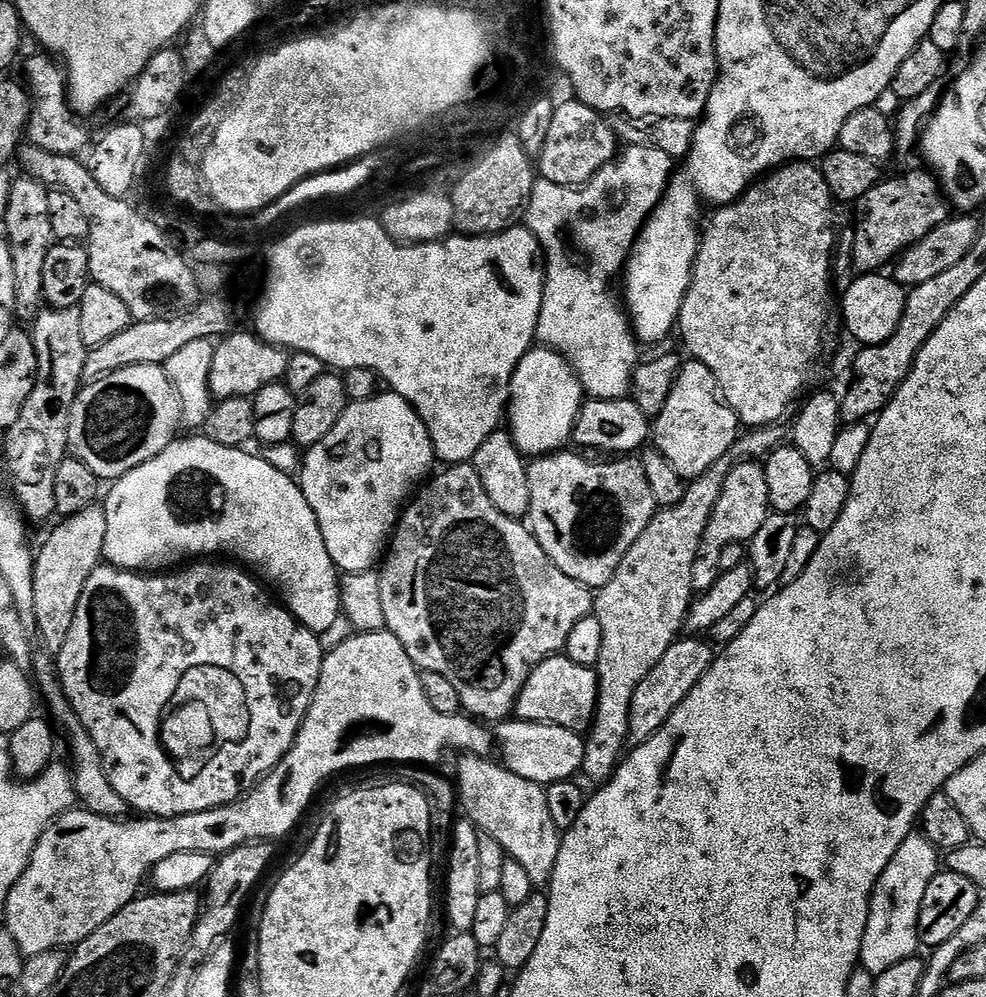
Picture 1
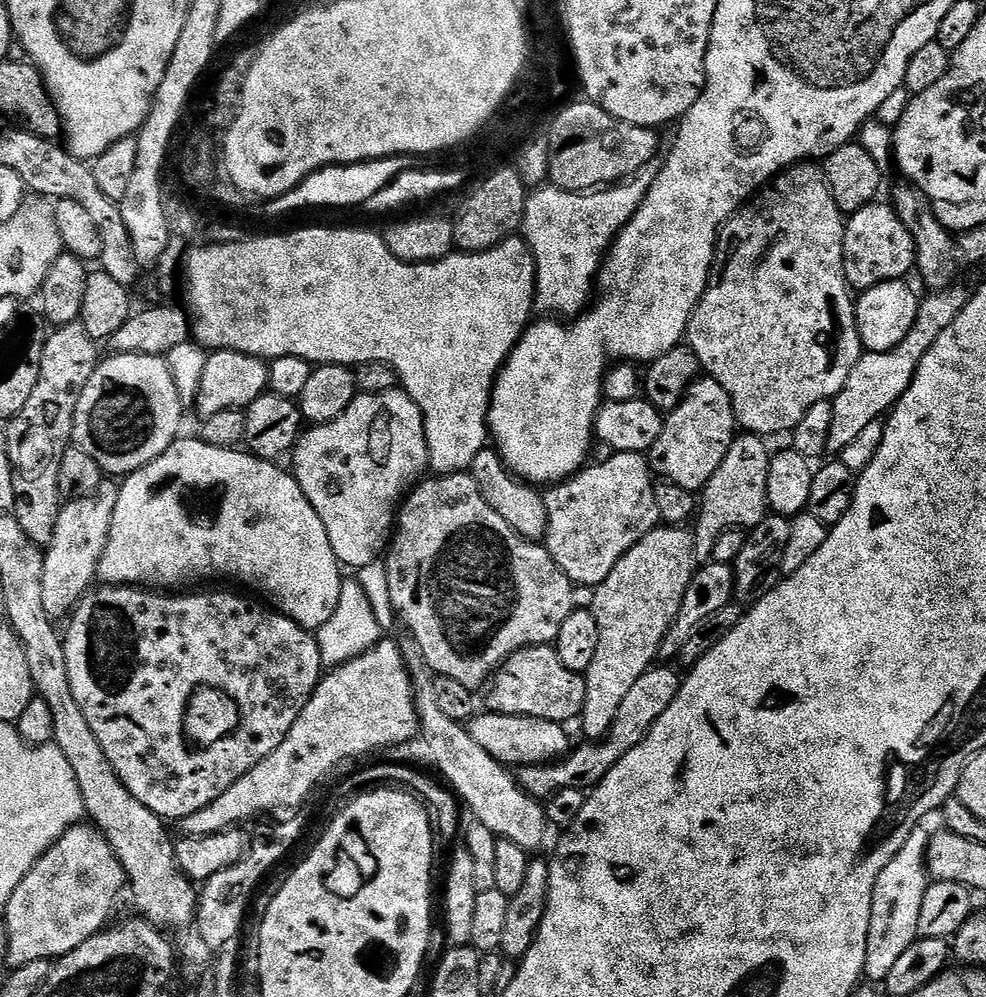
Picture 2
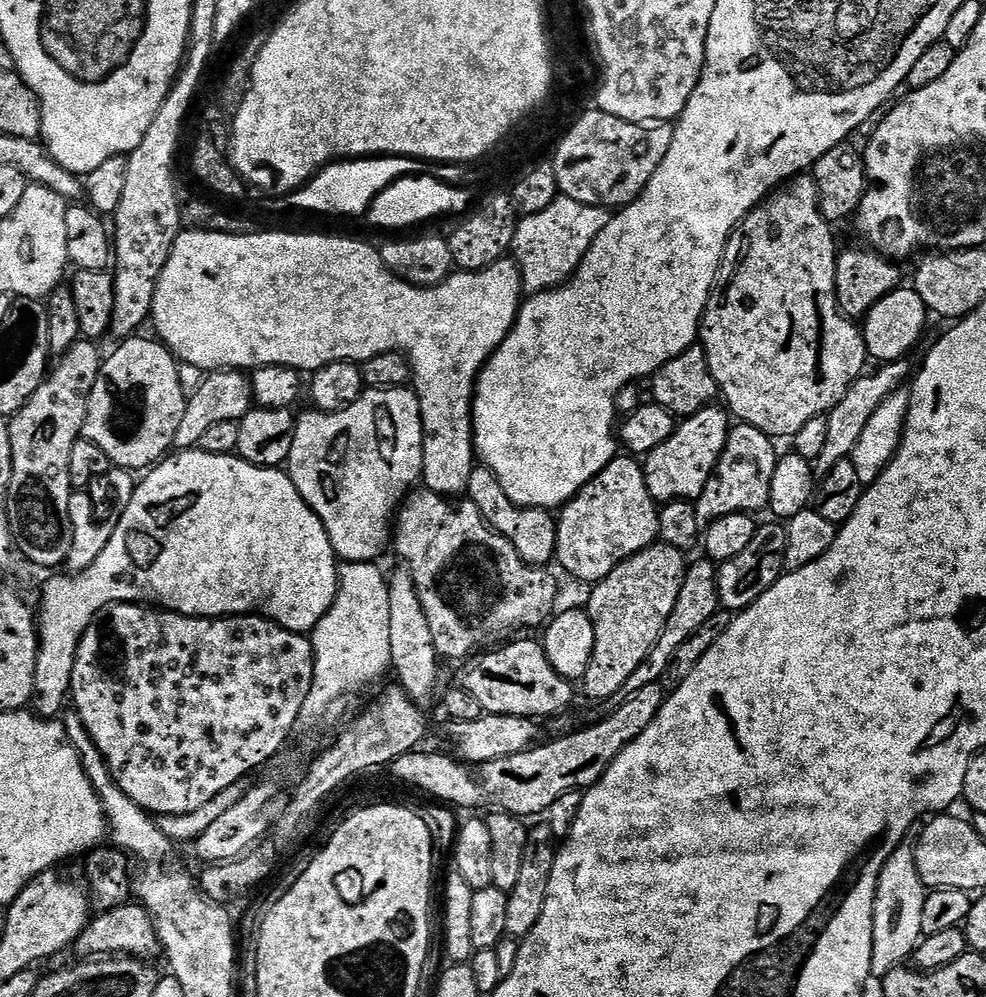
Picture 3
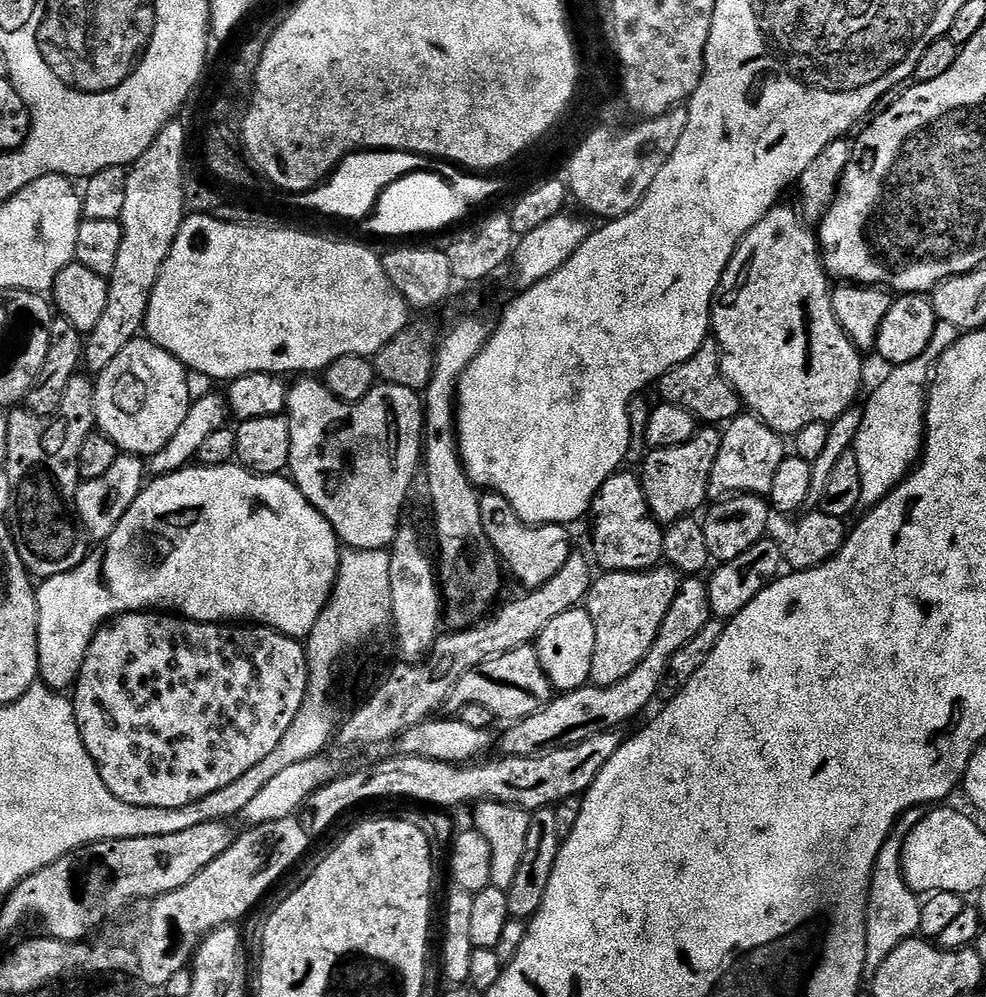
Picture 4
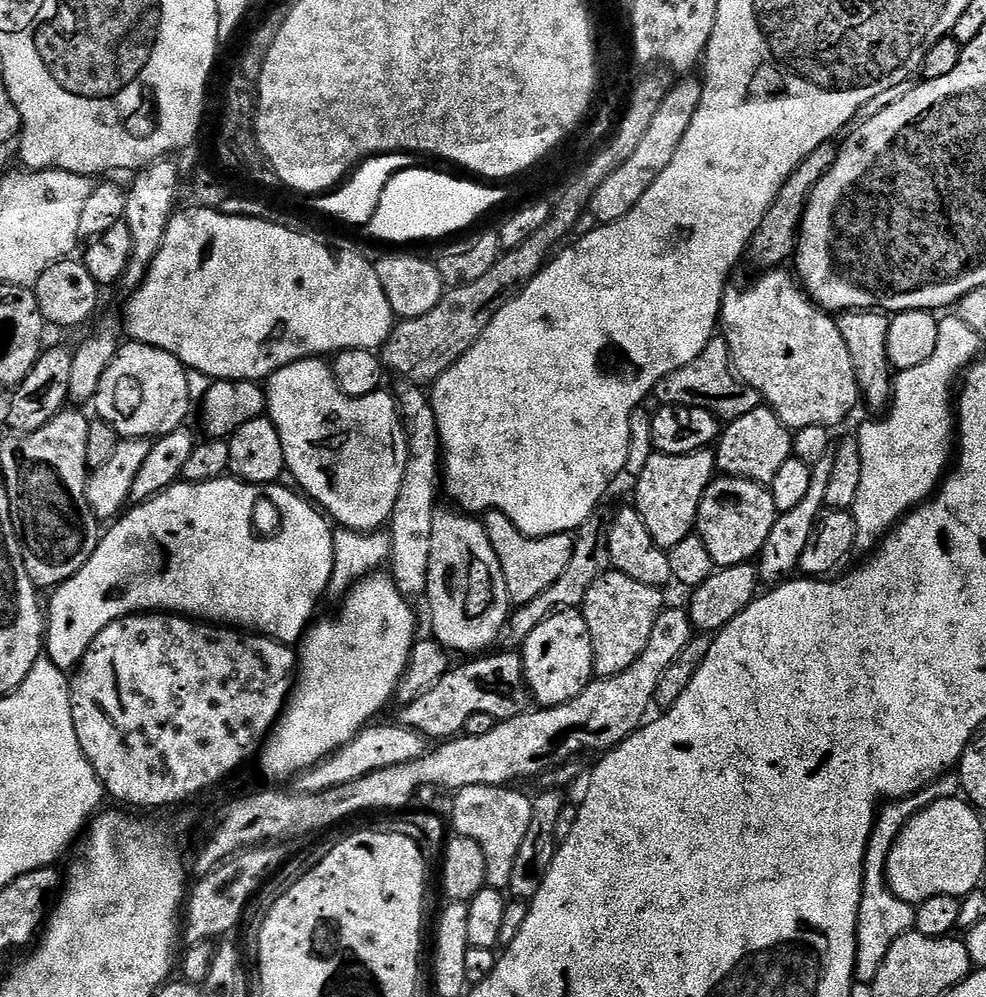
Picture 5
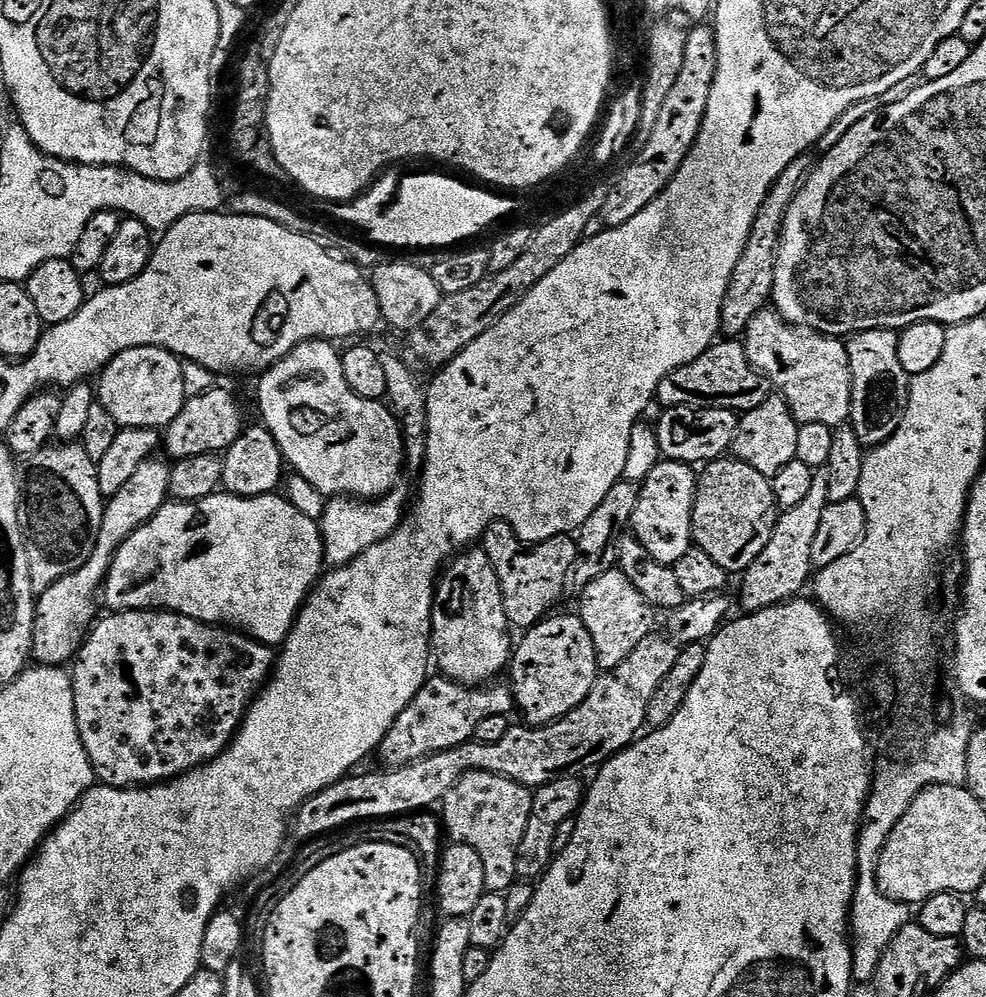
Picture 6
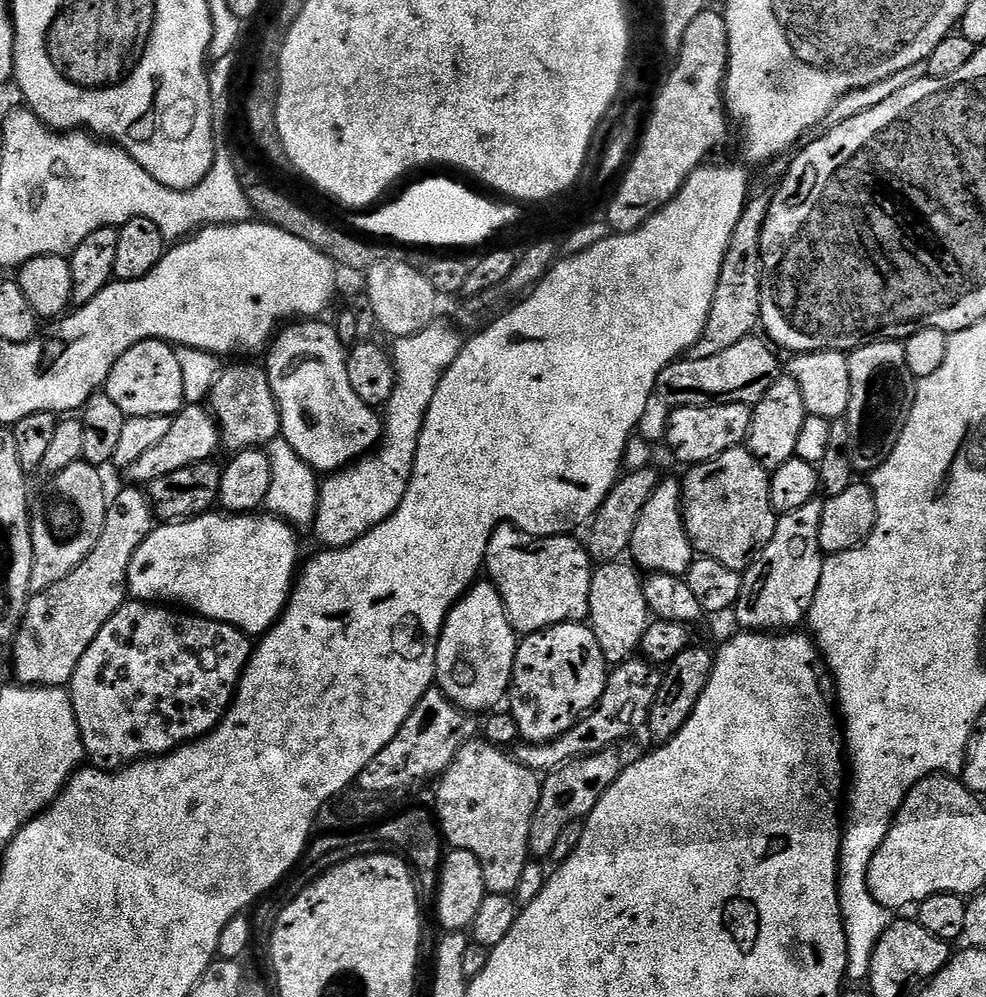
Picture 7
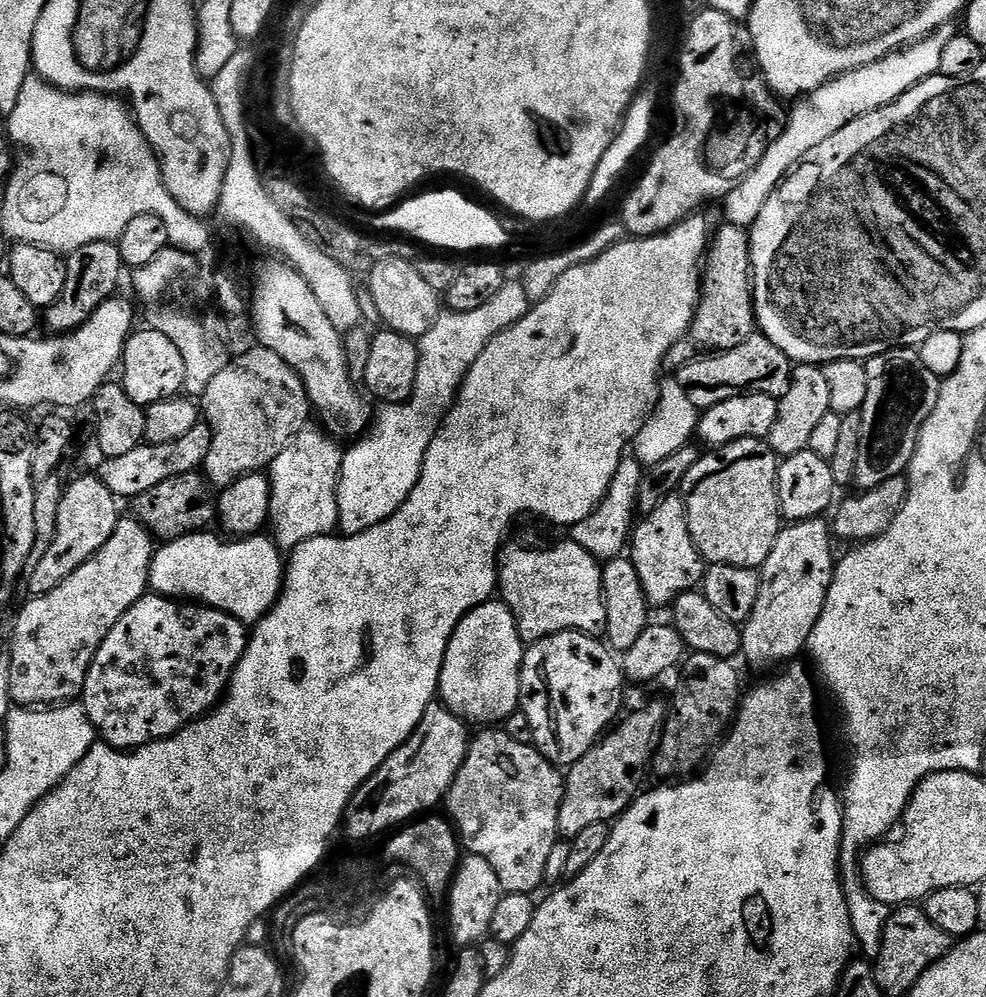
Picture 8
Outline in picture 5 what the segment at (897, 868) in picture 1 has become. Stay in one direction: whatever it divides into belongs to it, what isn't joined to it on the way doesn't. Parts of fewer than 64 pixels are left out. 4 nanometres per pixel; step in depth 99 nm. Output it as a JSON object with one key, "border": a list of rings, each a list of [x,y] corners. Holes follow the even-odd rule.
{"border":[[[945,774],[934,784],[929,784],[921,792],[906,796],[903,800],[885,803],[879,809],[876,825],[872,827],[872,836],[868,839],[868,849],[864,859],[864,881],[862,882],[862,898],[860,913],[856,923],[856,976],[871,978],[878,974],[878,966],[882,966],[882,958],[890,951],[890,946],[902,934],[913,931],[916,922],[916,909],[913,905],[902,902],[890,890],[886,878],[886,866],[890,858],[890,850],[902,834],[902,830],[926,806],[939,800],[951,800],[961,795],[959,779],[955,775]]]}

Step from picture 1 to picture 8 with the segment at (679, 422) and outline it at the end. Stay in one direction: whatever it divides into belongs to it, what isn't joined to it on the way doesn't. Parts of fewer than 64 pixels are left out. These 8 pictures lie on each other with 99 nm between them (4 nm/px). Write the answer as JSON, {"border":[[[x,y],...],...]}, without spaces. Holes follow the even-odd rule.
{"border":[[[683,495],[668,496],[643,519],[641,524],[639,521],[635,525],[631,534],[630,559],[634,570],[638,570],[638,578],[642,582],[649,605],[671,606],[682,594],[701,587],[706,561],[694,546],[694,538],[690,538],[688,511],[684,505]]]}

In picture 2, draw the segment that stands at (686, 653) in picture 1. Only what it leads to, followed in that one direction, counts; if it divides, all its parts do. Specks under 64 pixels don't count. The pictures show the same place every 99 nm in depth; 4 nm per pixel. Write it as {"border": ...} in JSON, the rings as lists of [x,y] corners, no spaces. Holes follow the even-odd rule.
{"border":[[[672,666],[660,667],[664,668],[649,668],[646,674],[638,678],[638,682],[634,682],[634,687],[627,692],[626,699],[622,701],[622,710],[618,710],[618,718],[614,718],[614,726],[604,739],[584,742],[581,748],[573,747],[568,755],[561,756],[551,764],[525,764],[517,767],[514,775],[526,794],[544,802],[558,790],[591,790],[600,784],[602,778],[610,774],[613,766],[622,758],[626,758],[626,754],[630,754],[630,750],[634,750],[634,746],[638,746],[638,742],[642,742],[646,734],[650,734],[654,722],[658,722],[658,718],[666,714],[670,702],[674,702],[682,683],[681,673],[676,673]]]}

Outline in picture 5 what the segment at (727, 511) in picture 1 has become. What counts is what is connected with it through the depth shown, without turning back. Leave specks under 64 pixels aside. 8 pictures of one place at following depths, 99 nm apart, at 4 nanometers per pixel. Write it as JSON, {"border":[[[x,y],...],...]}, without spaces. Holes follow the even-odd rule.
{"border":[[[761,406],[742,414],[742,418],[727,421],[714,445],[716,467],[725,476],[740,476],[755,484],[771,485],[774,474],[792,454],[793,433],[780,421],[772,408]]]}

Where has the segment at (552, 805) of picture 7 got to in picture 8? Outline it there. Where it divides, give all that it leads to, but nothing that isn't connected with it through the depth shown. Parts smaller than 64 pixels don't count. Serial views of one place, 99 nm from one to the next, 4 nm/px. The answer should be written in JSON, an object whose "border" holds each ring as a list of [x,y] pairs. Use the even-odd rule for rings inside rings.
{"border":[[[652,700],[645,708],[625,715],[587,752],[577,764],[567,769],[564,782],[564,801],[560,807],[559,835],[571,838],[582,834],[586,826],[607,825],[628,809],[641,791],[640,779],[655,761],[656,751],[664,733],[664,721],[668,718],[669,705]]]}

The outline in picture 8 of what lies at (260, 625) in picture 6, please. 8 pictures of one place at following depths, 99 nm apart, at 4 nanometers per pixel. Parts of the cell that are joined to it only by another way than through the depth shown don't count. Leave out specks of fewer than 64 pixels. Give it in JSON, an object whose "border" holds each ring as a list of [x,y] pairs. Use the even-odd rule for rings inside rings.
{"border":[[[205,530],[161,543],[152,557],[151,591],[158,596],[183,598],[188,602],[199,602],[207,607],[217,608],[238,618],[245,626],[255,626],[276,605],[280,589],[284,587],[285,557],[275,540],[267,535],[264,537],[264,534],[243,538],[220,536],[215,536],[212,530]]]}

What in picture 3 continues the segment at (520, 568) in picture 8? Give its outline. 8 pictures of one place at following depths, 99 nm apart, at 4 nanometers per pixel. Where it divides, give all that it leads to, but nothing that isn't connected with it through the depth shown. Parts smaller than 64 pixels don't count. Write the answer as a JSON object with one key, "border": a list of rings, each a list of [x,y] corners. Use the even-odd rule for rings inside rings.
{"border":[[[487,466],[473,467],[466,496],[476,503],[485,522],[495,532],[506,537],[514,550],[518,550],[526,564],[548,566],[553,563],[556,554],[557,517],[551,511],[543,508],[523,508],[510,502],[510,498],[506,498],[506,490],[502,490],[502,482],[498,482],[496,475]]]}

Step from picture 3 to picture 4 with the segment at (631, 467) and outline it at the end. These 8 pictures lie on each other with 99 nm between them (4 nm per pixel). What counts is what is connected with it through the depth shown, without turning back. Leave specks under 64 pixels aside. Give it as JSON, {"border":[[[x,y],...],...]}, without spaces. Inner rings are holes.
{"border":[[[621,470],[606,478],[592,499],[591,520],[590,556],[604,572],[647,572],[664,560],[664,528],[648,508],[644,485],[635,471]]]}

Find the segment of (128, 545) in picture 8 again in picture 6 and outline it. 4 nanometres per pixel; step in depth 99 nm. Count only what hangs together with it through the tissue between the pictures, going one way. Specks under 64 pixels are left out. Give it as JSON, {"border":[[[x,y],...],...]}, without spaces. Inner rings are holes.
{"border":[[[156,459],[144,460],[134,470],[134,475],[123,484],[122,490],[118,490],[118,494],[107,497],[102,514],[102,526],[98,530],[98,542],[94,546],[94,554],[90,554],[88,561],[78,570],[66,574],[66,578],[54,582],[54,586],[50,586],[45,592],[39,593],[36,602],[34,638],[32,639],[32,660],[37,665],[64,666],[67,665],[67,660],[68,663],[75,661],[80,647],[87,640],[90,629],[98,619],[96,600],[98,604],[102,596],[104,581],[108,578],[108,571],[112,569],[112,563],[122,546],[122,542],[126,542],[126,538],[130,538],[130,534],[134,534],[134,530],[138,530],[143,524],[150,522],[150,518],[154,518],[154,514],[158,514],[158,510],[162,510],[162,506],[169,503],[168,491],[170,490],[172,470],[167,459],[164,459],[165,461]]]}

